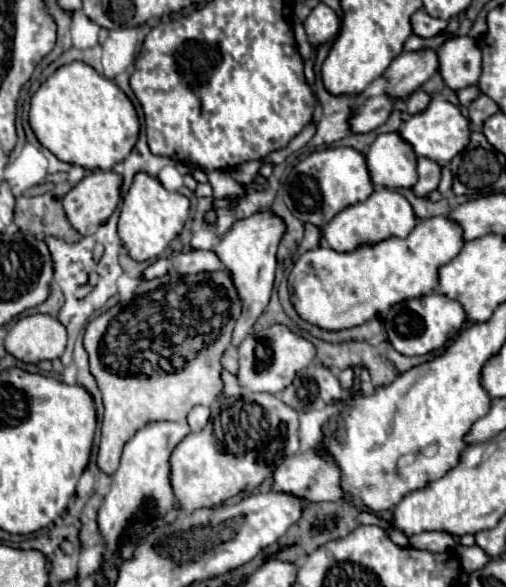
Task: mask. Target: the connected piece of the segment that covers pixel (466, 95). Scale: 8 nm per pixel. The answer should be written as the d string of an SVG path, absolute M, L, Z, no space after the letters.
M478 85L464 87L464 89L456 91L456 93L458 93L458 99L460 99L460 105L462 105L462 107L468 107L476 97L480 97L480 95L482 95L482 93L480 93L480 89L478 89Z

